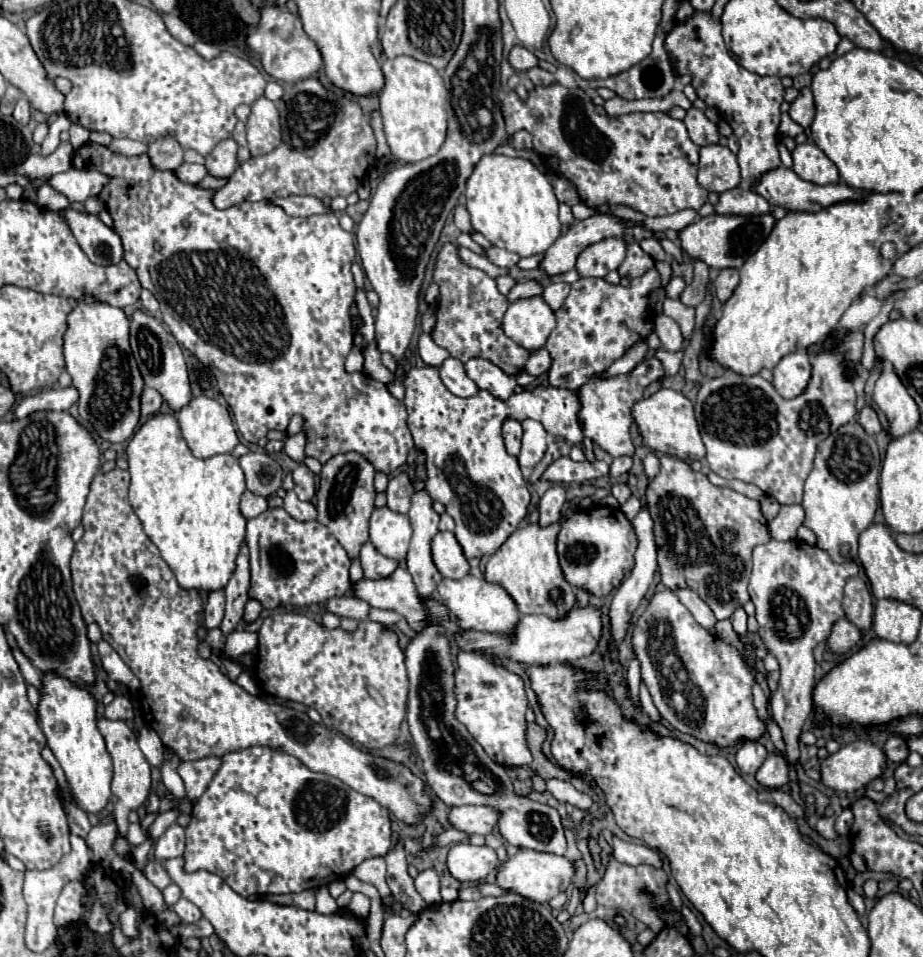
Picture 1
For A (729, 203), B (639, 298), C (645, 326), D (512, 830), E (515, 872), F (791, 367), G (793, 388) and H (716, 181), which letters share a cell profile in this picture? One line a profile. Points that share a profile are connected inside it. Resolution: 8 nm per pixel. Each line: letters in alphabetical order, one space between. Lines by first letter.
A
B C
D
E
F G
H

